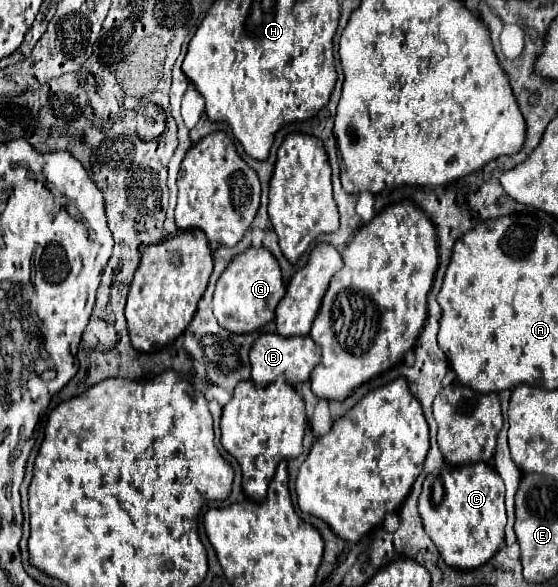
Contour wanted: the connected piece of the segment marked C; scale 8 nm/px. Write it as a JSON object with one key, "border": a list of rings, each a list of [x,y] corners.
{"border":[[[484,462],[462,466],[448,464],[426,476],[418,498],[418,512],[426,534],[448,566],[478,568],[496,554],[504,540],[506,512],[502,478]]]}

